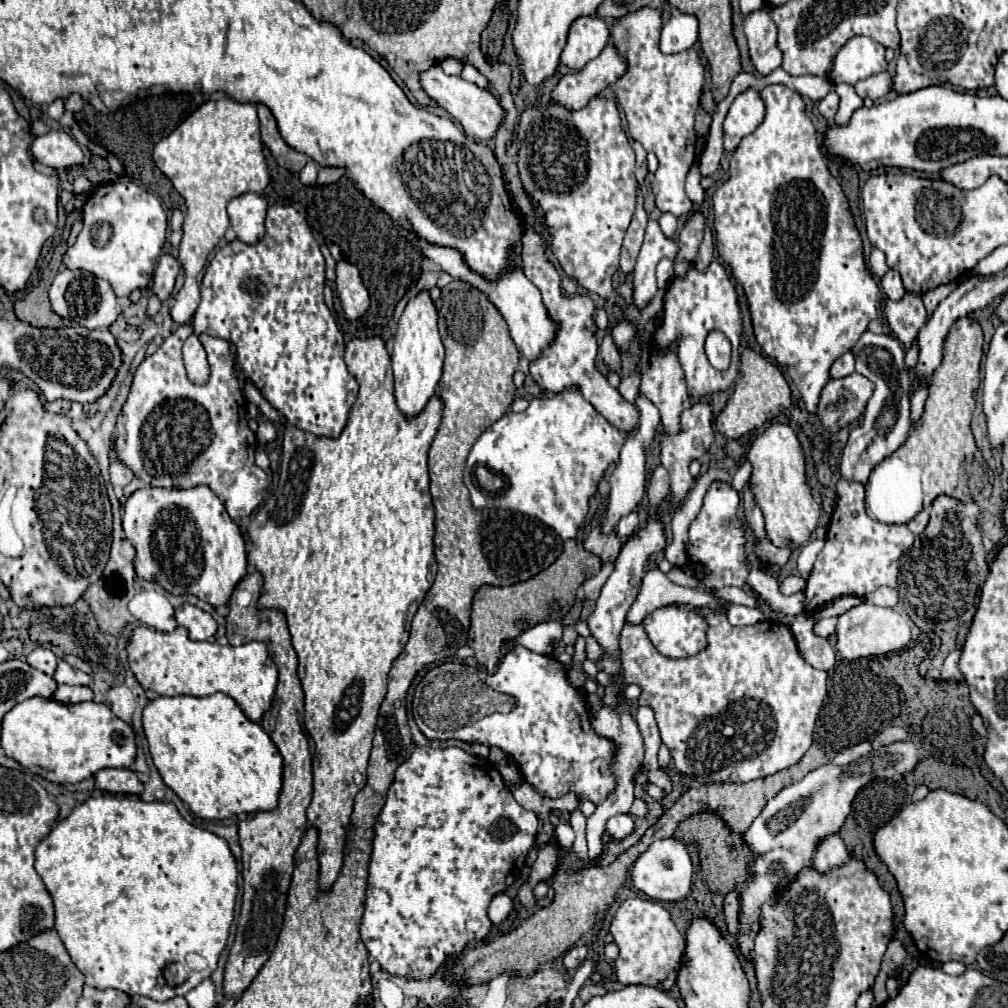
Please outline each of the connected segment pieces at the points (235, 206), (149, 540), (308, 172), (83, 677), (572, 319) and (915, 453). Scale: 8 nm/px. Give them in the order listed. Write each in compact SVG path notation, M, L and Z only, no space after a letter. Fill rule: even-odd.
M243 193L227 205L231 227L237 239L245 243L257 243L265 235L267 199L259 193Z
M207 485L171 491L145 487L135 491L123 505L123 529L137 549L137 575L159 583L171 595L197 595L213 607L227 605L233 589L247 575L241 529Z
M313 159L307 161L307 165L299 173L299 179L301 179L303 185L315 185L315 181L317 181L317 163Z
M59 659L59 665L57 665L57 671L53 677L57 683L65 683L65 685L89 685L91 683L91 677L87 673L71 667L63 659Z
M533 225L523 227L521 243L523 243L523 251L521 251L523 273L541 291L543 305L545 305L551 321L557 327L553 341L543 349L543 353L537 359L533 359L529 363L531 377L535 379L537 385L541 385L547 391L555 391L555 393L565 391L569 387L577 387L581 391L581 395L617 429L621 429L621 431L633 429L639 421L639 413L637 413L635 405L627 403L621 397L621 393L617 389L613 389L609 385L609 381L595 369L595 355L597 355L595 331L597 331L597 327L593 321L593 313L595 313L593 301L587 295L565 295L561 291L559 273L547 259L543 237L541 237L541 233L535 231Z
M963 317L957 319L949 337L945 339L943 361L933 373L929 397L921 419L915 423L907 441L897 449L897 455L909 463L923 467L925 505L929 507L939 493L957 499L987 499L991 495L991 471L975 447L971 433L971 415L975 409L975 391L979 387L979 363L983 357L983 331L981 325Z

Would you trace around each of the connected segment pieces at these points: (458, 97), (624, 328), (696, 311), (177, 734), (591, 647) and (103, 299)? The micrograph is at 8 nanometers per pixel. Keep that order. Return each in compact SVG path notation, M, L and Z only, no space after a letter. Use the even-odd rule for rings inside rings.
M435 65L429 71L421 73L421 85L423 85L423 89L427 91L427 95L431 99L435 99L445 111L451 113L453 119L457 119L461 123L463 131L469 137L487 141L487 139L491 139L497 133L501 123L505 121L507 111L501 107L499 99L489 89L481 89L481 87L477 87L477 85L473 85L473 83L461 79L461 77L445 75L439 65Z
M625 321L625 323L617 325L611 335L613 335L613 341L615 341L615 345L617 345L619 349L629 349L631 339L633 339L633 335L635 335L635 325L633 325L631 321Z
M713 261L705 273L697 271L695 267L689 269L689 273L683 279L673 279L667 295L665 295L665 307L663 307L663 323L655 333L657 345L669 345L669 341L677 341L677 355L681 361L681 367L685 371L689 395L693 399L701 399L703 395L711 395L723 389L733 387L733 381L737 377L739 369L739 339L741 339L741 309L737 301L735 287L731 283L731 277L727 269L719 263ZM719 329L727 335L733 347L731 355L731 365L727 371L717 371L709 365L703 343L709 331Z
M215 693L209 697L157 697L149 701L143 711L143 729L153 763L159 769L165 785L171 787L197 817L213 821L227 819L231 815L271 811L277 807L283 783L283 757L263 727L249 721L229 695Z
M587 637L585 639L587 641L587 657L593 661L593 663L599 663L601 659L603 659L603 655L605 655L605 651L603 651L603 647L595 641L595 637Z
M63 267L57 277L53 279L53 285L49 289L49 299L51 299L51 309L69 321L75 321L81 327L87 329L107 329L109 325L115 323L119 315L119 305L117 297L109 285L109 281L99 279L87 271L71 271Z

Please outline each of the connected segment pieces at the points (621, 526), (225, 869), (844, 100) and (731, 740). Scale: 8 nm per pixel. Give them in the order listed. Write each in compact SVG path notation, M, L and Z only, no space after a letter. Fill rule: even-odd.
M631 511L629 515L621 517L621 521L617 523L615 531L617 531L617 535L619 535L619 537L629 537L629 535L635 531L635 527L637 527L637 513L635 513L635 511Z
M101 795L101 797L91 797L85 803L77 805L73 809L73 813L67 819L59 821L51 829L49 837L45 837L37 845L37 849L35 849L35 869L37 869L39 877L43 879L47 891L53 897L53 903L55 903L55 929L57 929L61 941L65 943L65 949L69 951L73 963L83 973L85 983L89 987L95 987L95 989L109 989L109 987L113 987L113 989L125 991L129 995L143 995L143 997L149 997L153 1001L169 1001L169 999L173 999L177 995L185 995L187 991L197 987L209 973L215 971L219 955L221 955L221 951L227 945L229 929L231 929L231 923L233 923L235 901L237 901L239 892L237 883L239 870L234 856L231 855L231 849L229 849L227 841L217 837L215 833L209 833L209 831L205 831L201 827L195 827L195 825L187 823L179 815L179 811L177 811L177 807L173 803L167 803L167 801L147 803L147 801L141 801L135 795ZM191 951L199 953L201 957L207 959L207 963L209 963L207 971L197 973L197 971L191 971L185 965L185 955L191 953Z
M835 85L835 91L841 97L839 111L835 115L835 123L837 125L847 125L849 119L851 119L851 115L853 115L853 111L859 109L859 107L863 107L863 99L857 97L857 93L855 93L855 89L851 85Z
M701 607L697 613L707 621L707 647L691 657L671 659L661 655L649 641L643 623L625 623L619 635L619 659L625 669L625 683L639 683L643 689L639 705L649 705L655 711L661 739L671 751L675 769L707 785L733 781L733 777L741 783L753 781L795 765L813 743L817 713L827 695L827 673L813 669L801 657L787 625L763 621L753 627L733 627L723 613L715 613L709 607ZM735 753L741 753L743 759L737 761Z

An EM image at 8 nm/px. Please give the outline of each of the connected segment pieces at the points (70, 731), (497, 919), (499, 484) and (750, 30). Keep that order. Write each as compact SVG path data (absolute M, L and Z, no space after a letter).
M31 697L17 703L3 717L1 747L23 769L39 767L55 783L79 783L107 767L129 769L137 755L133 727L119 719L105 703L85 701L63 705L55 699Z
M499 893L489 905L489 919L499 925L513 913L513 899L505 893Z
M479 465L475 469L475 475L477 475L477 481L479 481L481 489L485 489L489 493L497 493L497 491L503 489L503 477L499 473L493 473L489 467Z
M757 9L743 19L745 35L749 41L751 61L757 71L773 71L781 65L781 51L777 47L777 27L765 9Z

